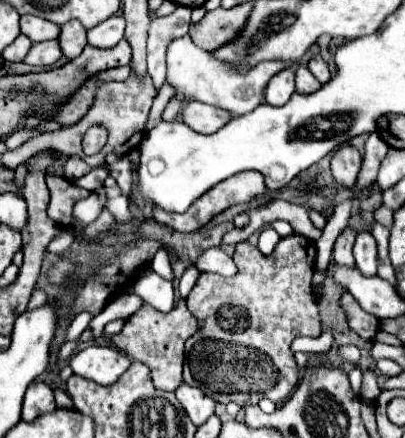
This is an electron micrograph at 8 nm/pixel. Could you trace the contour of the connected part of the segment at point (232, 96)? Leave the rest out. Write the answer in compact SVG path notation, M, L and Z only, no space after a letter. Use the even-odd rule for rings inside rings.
M189 35L177 37L167 47L167 81L171 81L171 87L175 89L175 95L167 103L161 119L163 121L173 121L187 101L201 101L201 103L217 105L217 107L223 107L223 109L231 111L231 115L235 115L235 117L251 113L255 107L265 103L265 95L263 95L265 85L281 69L287 69L287 63L283 63L283 61L263 61L261 65L249 69L247 73L239 73L239 71L233 71L227 63L217 61L207 51L199 49L191 41Z

